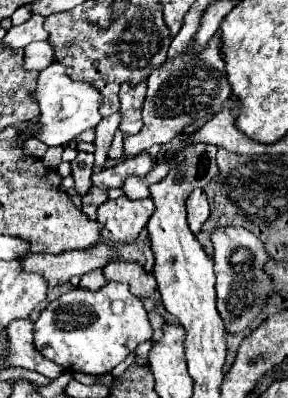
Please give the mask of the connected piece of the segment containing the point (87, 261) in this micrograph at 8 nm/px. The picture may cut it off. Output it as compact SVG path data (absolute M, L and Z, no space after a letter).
M96 244L88 250L70 250L68 254L28 254L22 258L22 270L40 274L48 286L66 284L72 276L82 276L90 270L104 268L114 256L112 248L106 244Z

